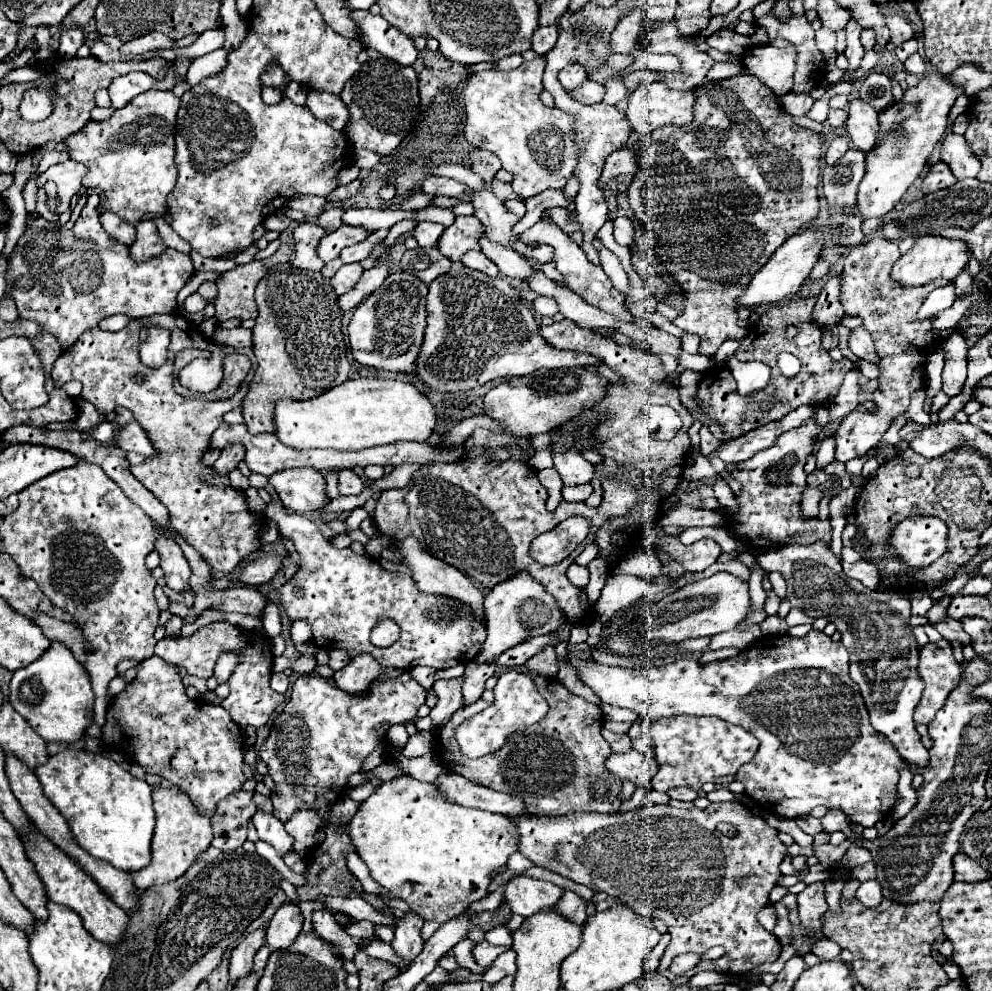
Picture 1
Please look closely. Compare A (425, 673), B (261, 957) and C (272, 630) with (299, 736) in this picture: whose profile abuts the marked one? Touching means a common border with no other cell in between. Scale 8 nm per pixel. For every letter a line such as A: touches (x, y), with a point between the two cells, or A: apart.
A: touches (417, 680)
B: apart
C: apart

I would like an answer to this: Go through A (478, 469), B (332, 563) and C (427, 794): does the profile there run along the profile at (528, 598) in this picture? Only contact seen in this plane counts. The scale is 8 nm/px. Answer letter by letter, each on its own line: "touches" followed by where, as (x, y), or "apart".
A: touches (541, 585)
B: touches (482, 643)
C: apart

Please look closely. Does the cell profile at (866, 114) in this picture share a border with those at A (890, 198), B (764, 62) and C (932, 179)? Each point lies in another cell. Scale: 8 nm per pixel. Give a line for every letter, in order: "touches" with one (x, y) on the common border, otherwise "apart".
A: touches (877, 133)
B: apart
C: apart

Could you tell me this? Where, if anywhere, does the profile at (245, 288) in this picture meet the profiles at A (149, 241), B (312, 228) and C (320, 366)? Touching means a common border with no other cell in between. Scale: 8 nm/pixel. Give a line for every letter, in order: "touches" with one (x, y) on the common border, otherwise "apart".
A: apart
B: touches (293, 253)
C: touches (258, 283)

